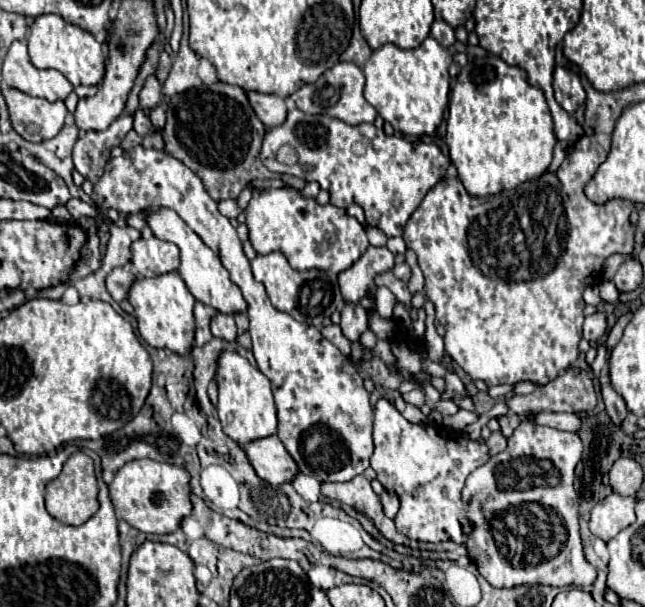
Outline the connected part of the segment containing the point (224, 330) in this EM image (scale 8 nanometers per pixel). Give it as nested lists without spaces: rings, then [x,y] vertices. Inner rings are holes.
[[[219,313],[217,317],[213,317],[211,321],[211,331],[215,337],[223,339],[223,341],[235,341],[237,339],[237,327],[231,315]]]

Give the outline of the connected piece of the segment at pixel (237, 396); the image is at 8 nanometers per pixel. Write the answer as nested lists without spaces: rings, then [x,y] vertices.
[[[225,351],[219,357],[217,365],[219,365],[217,375],[215,375],[215,381],[219,385],[217,411],[219,411],[219,421],[223,425],[225,435],[235,439],[239,445],[247,445],[255,439],[275,435],[277,433],[277,409],[275,409],[269,379],[235,351]]]

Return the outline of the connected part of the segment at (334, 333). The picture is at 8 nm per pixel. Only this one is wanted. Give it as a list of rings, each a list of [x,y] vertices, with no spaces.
[[[329,325],[329,327],[321,327],[321,335],[325,335],[325,339],[329,339],[343,355],[351,353],[351,341],[345,339],[345,335],[341,333],[339,325]]]

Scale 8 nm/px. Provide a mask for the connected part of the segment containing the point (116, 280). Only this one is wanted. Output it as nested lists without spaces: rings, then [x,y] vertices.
[[[122,267],[115,268],[107,277],[107,289],[115,301],[123,301],[133,281],[135,281],[133,273],[129,273]]]

